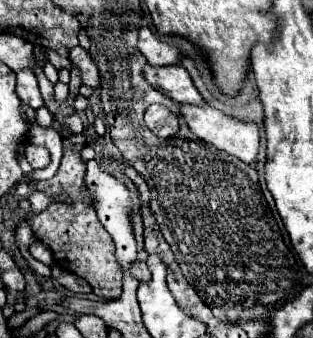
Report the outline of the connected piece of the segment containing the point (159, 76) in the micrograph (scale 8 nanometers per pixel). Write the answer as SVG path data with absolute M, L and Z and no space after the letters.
M144 65L144 77L154 89L158 89L160 93L164 93L166 97L170 97L176 103L204 105L204 99L196 91L188 71L180 65L172 65L172 67Z

